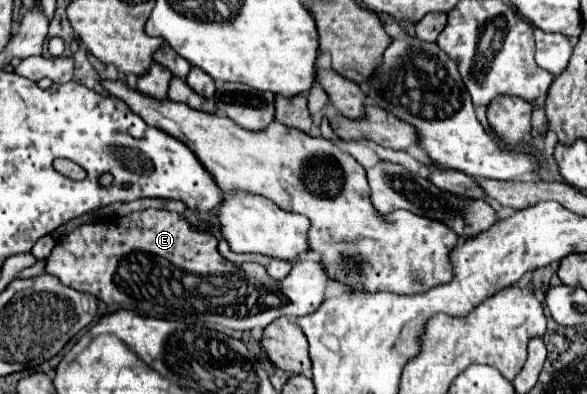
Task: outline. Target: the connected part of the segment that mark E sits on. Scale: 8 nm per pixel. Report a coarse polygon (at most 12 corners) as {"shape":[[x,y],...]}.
{"shape":[[146,209],[62,237],[44,273],[106,305],[230,329],[314,313],[290,277],[234,265],[184,215]]}

